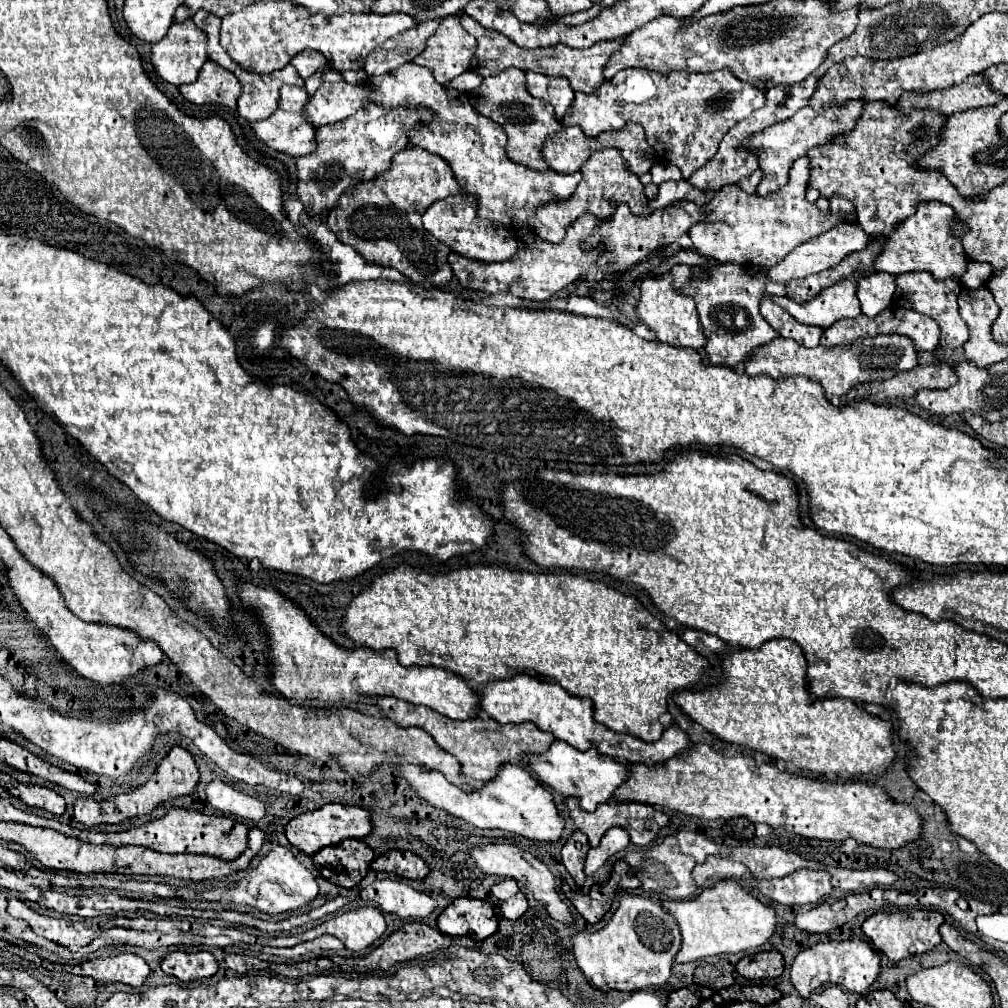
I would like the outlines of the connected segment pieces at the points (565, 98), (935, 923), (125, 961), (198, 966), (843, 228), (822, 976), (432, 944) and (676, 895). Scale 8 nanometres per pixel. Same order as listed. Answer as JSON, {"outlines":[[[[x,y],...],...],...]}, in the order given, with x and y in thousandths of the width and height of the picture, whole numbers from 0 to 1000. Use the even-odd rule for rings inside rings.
{"outlines":[[[[523,71],[523,89],[535,97],[545,101],[551,107],[553,119],[559,119],[564,107],[568,105],[570,91],[559,75],[541,75],[535,71]]],[[[906,903],[906,905],[868,905],[856,915],[858,929],[876,944],[882,952],[892,954],[906,946],[916,946],[934,935],[932,919],[936,917],[936,907],[930,903]]],[[[114,944],[102,950],[86,952],[78,956],[80,968],[90,968],[96,974],[122,974],[128,978],[140,978],[150,966],[146,954],[132,944]]],[[[182,942],[168,944],[158,954],[158,958],[164,966],[172,966],[182,974],[211,968],[217,960],[211,946],[207,946],[203,942],[199,942],[199,944],[182,944]],[[209,960],[213,960],[213,964],[209,964]]],[[[828,222],[824,228],[820,228],[814,234],[809,234],[807,238],[803,238],[801,242],[795,242],[793,246],[789,246],[789,250],[783,250],[771,264],[767,264],[762,269],[762,274],[770,280],[781,280],[785,276],[799,276],[803,272],[811,272],[816,268],[822,268],[826,264],[830,264],[840,252],[844,250],[852,250],[862,242],[862,234],[856,230],[856,226],[852,226],[852,222]]],[[[860,933],[813,935],[805,940],[795,942],[789,948],[789,952],[785,956],[785,976],[789,978],[789,982],[797,990],[803,990],[803,986],[816,976],[828,976],[828,978],[834,978],[842,984],[856,986],[872,966],[872,952],[874,952],[872,944],[866,942]]],[[[404,915],[400,921],[392,923],[378,938],[374,938],[362,950],[356,950],[356,964],[364,962],[384,962],[392,954],[410,952],[418,946],[426,946],[430,942],[439,942],[447,938],[447,929],[426,921],[422,915]]],[[[660,829],[656,835],[640,839],[636,843],[622,843],[618,853],[624,857],[624,865],[628,865],[628,869],[636,873],[636,881],[644,887],[664,891],[664,893],[680,893],[691,883],[691,877],[686,871],[689,853],[674,845],[670,829]]]]}

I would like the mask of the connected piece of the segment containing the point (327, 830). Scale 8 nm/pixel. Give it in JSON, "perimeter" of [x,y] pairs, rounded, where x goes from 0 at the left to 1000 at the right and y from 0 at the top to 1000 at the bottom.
{"perimeter":[[[322,798],[316,804],[309,804],[309,806],[303,806],[295,812],[291,812],[283,819],[283,829],[285,829],[287,837],[301,843],[303,847],[313,847],[313,845],[316,845],[316,841],[336,837],[342,831],[360,831],[366,825],[368,825],[366,806],[356,800],[342,800],[342,798]]]}

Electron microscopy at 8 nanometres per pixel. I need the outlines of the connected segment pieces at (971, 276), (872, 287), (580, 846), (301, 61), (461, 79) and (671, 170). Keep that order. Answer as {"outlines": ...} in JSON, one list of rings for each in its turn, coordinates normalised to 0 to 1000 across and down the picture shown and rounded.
{"outlines":[[[[961,260],[953,280],[961,286],[971,286],[971,282],[977,282],[983,274],[983,262],[981,260]]],[[[866,270],[852,278],[850,294],[854,298],[854,310],[860,313],[870,313],[886,300],[888,292],[888,274],[880,270]]],[[[570,823],[566,827],[566,831],[559,837],[557,841],[557,849],[559,849],[559,857],[563,861],[563,865],[574,875],[578,877],[580,873],[580,865],[578,865],[578,855],[580,855],[580,847],[584,843],[584,835],[582,829],[576,823]]],[[[301,50],[301,52],[297,52],[295,56],[291,56],[289,65],[293,65],[295,71],[297,71],[301,77],[307,77],[307,75],[309,75],[311,71],[314,71],[316,67],[322,67],[322,60],[320,60],[318,52]]],[[[459,71],[457,75],[453,75],[451,79],[447,79],[447,83],[440,83],[443,87],[457,89],[457,91],[467,91],[471,87],[475,87],[479,81],[479,77],[473,71]]],[[[652,163],[646,167],[646,175],[648,175],[648,181],[650,183],[658,183],[662,179],[676,179],[676,171],[670,167],[670,165],[664,165],[664,163]]]]}

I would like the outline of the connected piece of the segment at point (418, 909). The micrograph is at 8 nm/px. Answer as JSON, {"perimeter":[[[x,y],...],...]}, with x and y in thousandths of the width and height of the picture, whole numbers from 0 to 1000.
{"perimeter":[[[390,871],[372,873],[364,879],[362,887],[374,901],[398,911],[424,911],[434,899],[434,895],[424,887]]]}

